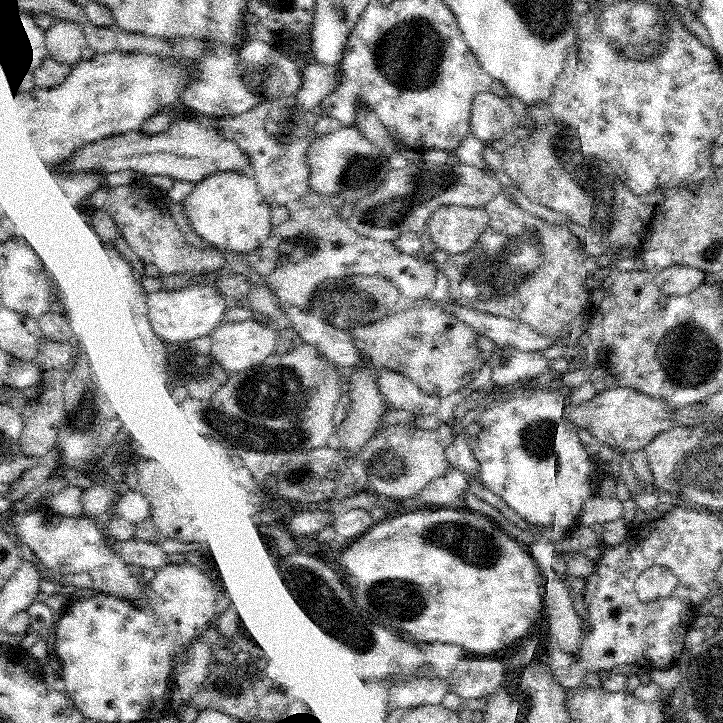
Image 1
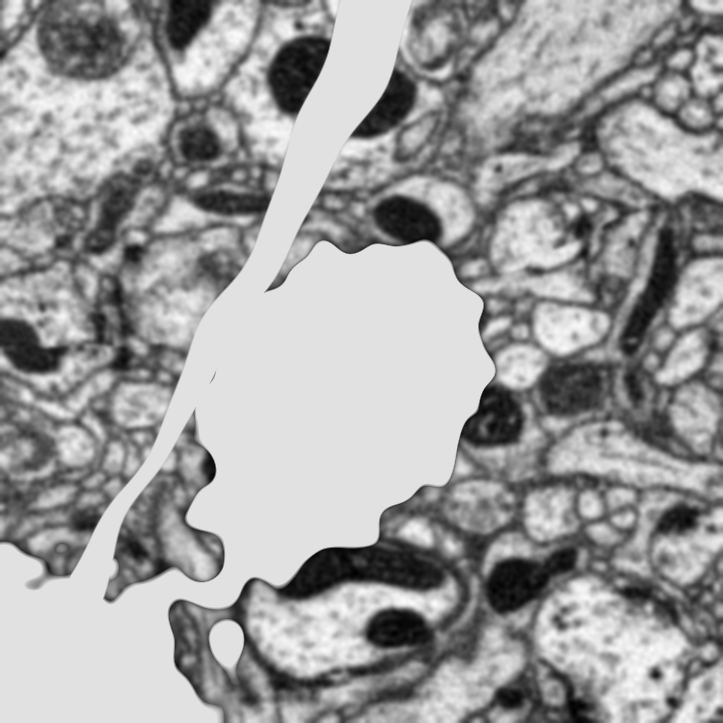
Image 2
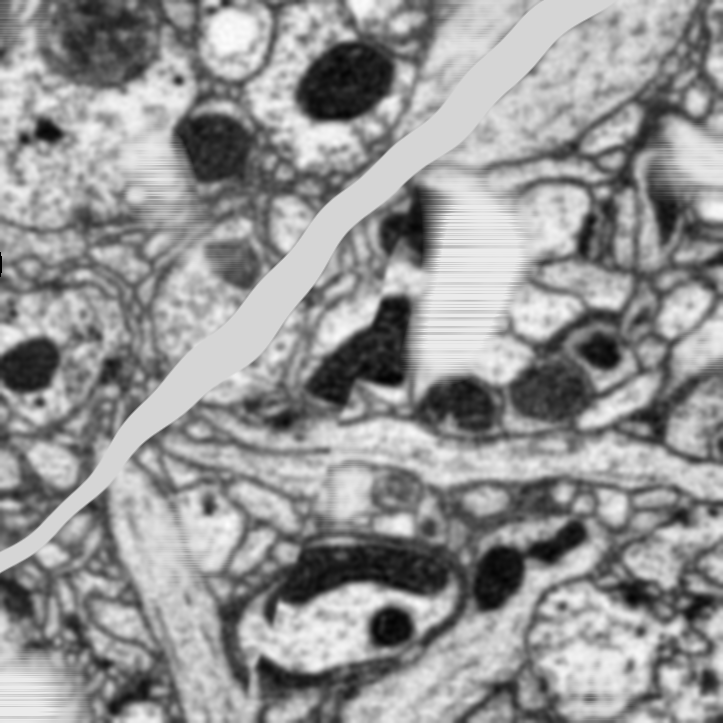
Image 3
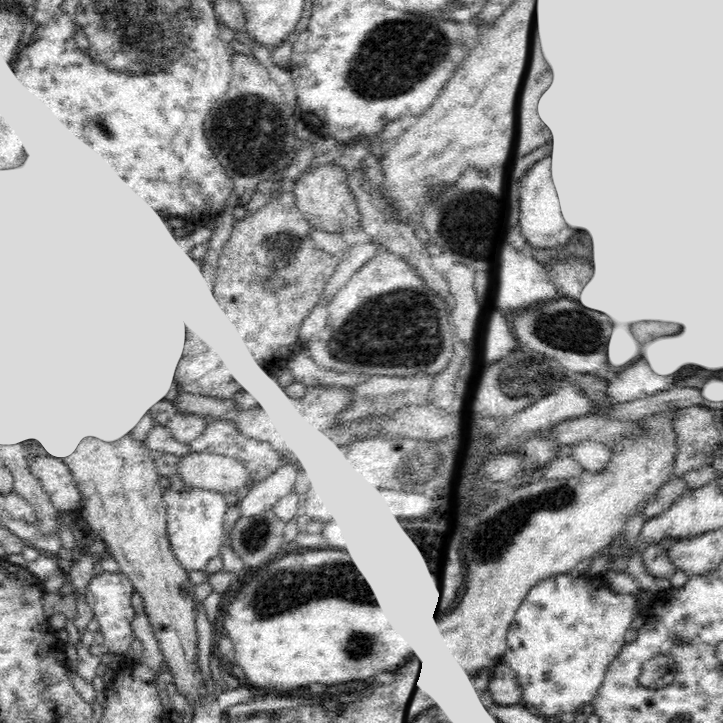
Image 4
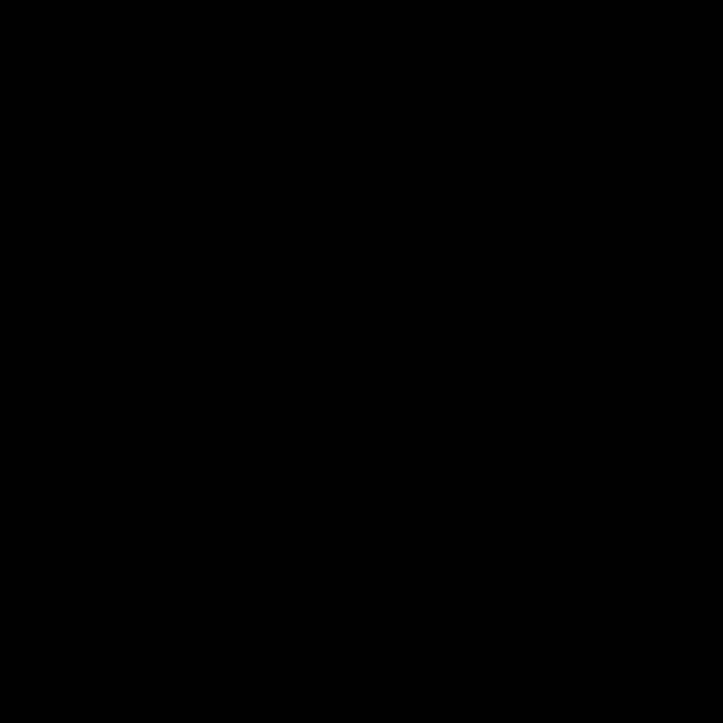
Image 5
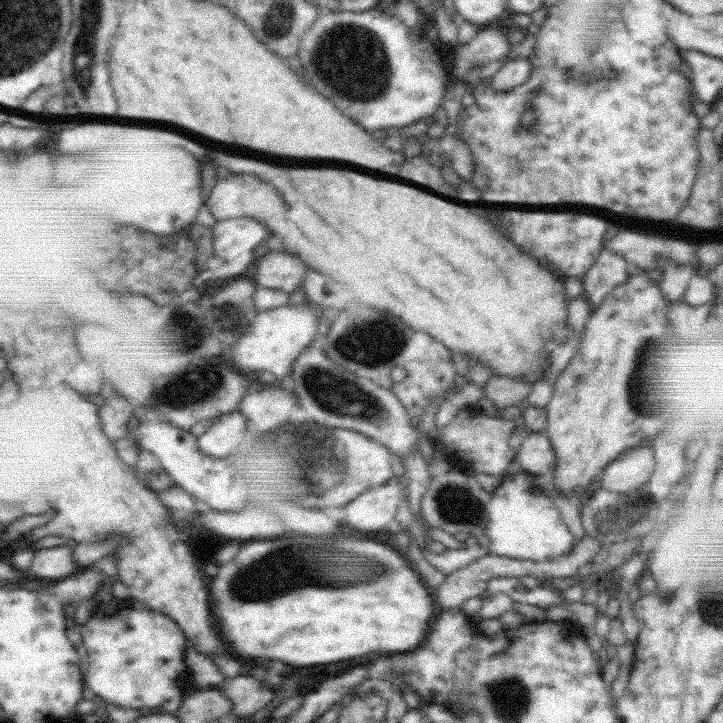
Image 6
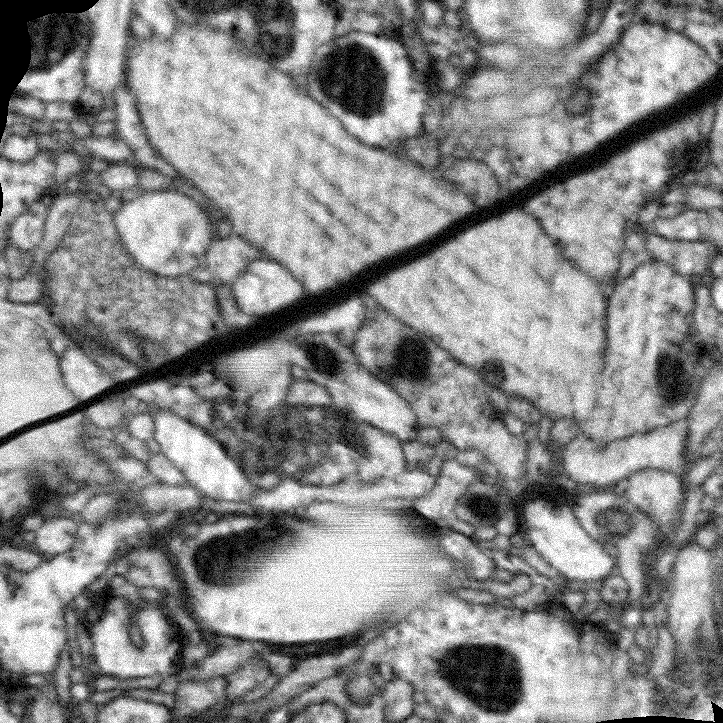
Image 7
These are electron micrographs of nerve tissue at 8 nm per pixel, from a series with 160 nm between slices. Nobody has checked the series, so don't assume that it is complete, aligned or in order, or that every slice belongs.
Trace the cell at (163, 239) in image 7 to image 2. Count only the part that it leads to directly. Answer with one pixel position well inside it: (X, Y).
(528, 236)

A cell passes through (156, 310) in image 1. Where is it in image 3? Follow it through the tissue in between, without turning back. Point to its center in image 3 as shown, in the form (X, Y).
(537, 315)

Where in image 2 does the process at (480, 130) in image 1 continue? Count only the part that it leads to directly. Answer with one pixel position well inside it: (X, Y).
(209, 140)

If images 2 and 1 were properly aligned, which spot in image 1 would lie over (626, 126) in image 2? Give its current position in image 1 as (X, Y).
(111, 93)

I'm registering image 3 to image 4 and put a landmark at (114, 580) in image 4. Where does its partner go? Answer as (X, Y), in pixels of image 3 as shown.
(124, 590)

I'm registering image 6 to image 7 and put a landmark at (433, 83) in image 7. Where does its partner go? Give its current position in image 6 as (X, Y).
(419, 58)

